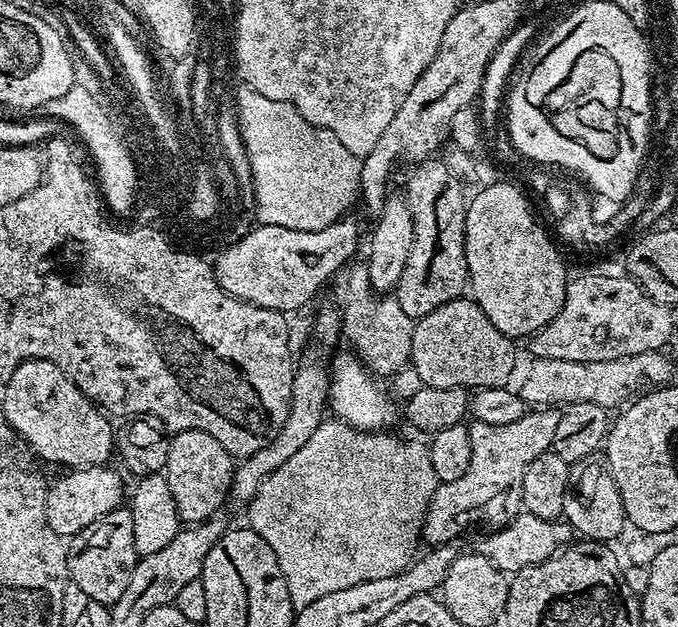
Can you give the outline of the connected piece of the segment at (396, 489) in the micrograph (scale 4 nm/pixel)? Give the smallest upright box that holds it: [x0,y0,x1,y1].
[247,418,437,610]

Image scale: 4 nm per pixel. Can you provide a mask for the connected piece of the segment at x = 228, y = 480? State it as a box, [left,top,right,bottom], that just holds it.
[164,430,234,526]

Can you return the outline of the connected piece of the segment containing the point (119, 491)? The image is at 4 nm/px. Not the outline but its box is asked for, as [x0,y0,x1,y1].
[46,466,126,538]

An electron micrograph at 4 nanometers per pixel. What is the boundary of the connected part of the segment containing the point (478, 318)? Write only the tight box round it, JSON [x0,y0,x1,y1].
[410,300,516,388]

